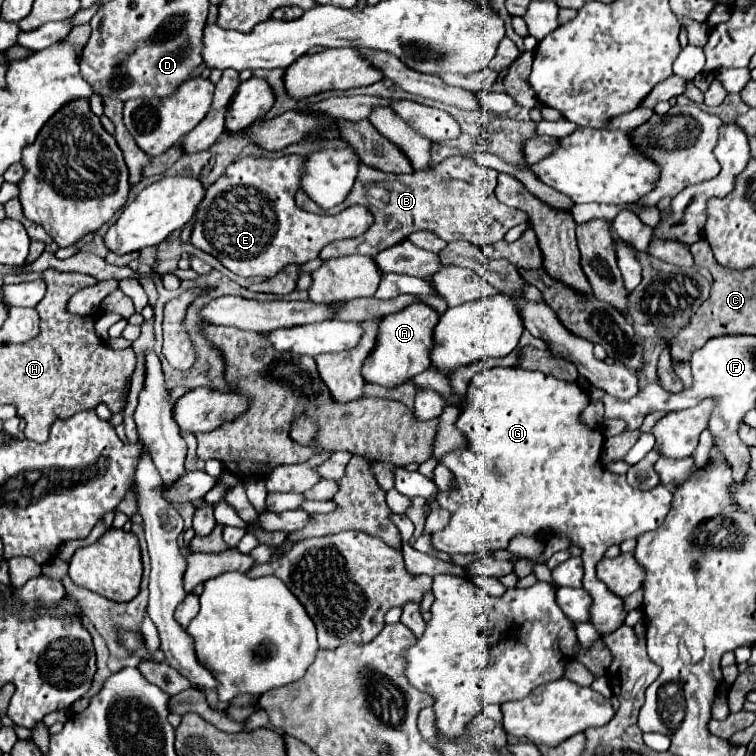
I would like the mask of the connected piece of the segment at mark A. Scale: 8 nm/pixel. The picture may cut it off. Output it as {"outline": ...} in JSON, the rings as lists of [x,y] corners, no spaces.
{"outline":[[[412,303],[398,313],[386,315],[378,323],[378,337],[374,349],[368,353],[362,375],[368,383],[384,385],[384,387],[398,387],[404,381],[412,379],[414,375],[426,371],[430,367],[430,349],[432,349],[432,329],[438,323],[438,313],[424,305]]]}

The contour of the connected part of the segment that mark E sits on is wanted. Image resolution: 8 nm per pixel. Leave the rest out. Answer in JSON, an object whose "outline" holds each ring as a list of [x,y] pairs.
{"outline":[[[300,155],[242,159],[228,165],[226,173],[206,191],[198,205],[192,245],[214,255],[226,269],[240,277],[270,279],[286,265],[316,259],[330,241],[358,237],[370,229],[374,217],[362,205],[352,205],[334,217],[320,217],[296,207],[294,193],[300,183],[300,167]]]}

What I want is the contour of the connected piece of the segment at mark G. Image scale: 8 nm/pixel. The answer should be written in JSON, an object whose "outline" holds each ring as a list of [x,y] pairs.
{"outline":[[[494,367],[494,369],[486,369],[478,375],[474,375],[468,383],[468,389],[466,389],[466,397],[468,397],[468,405],[462,409],[458,421],[456,421],[456,427],[466,435],[466,441],[468,441],[468,449],[466,451],[452,451],[448,455],[442,457],[442,465],[446,465],[452,473],[454,473],[454,479],[458,483],[458,491],[464,495],[466,503],[452,515],[452,521],[446,529],[438,531],[432,535],[430,543],[436,551],[442,551],[442,553],[448,553],[448,555],[456,555],[456,553],[492,553],[492,551],[498,551],[498,549],[506,549],[508,541],[518,535],[518,533],[524,533],[524,535],[536,535],[540,531],[544,531],[546,527],[552,527],[556,529],[560,535],[568,535],[572,539],[574,545],[578,545],[582,549],[582,561],[584,561],[584,589],[586,593],[590,593],[592,597],[592,605],[590,605],[590,623],[596,627],[596,631],[600,635],[606,635],[606,633],[612,633],[614,629],[618,629],[622,623],[624,623],[624,601],[620,597],[616,597],[614,593],[608,593],[606,585],[602,585],[602,581],[596,579],[596,563],[602,559],[604,551],[610,547],[610,545],[618,545],[622,543],[624,539],[632,539],[632,537],[638,537],[646,531],[652,531],[656,527],[660,527],[666,519],[666,513],[670,511],[670,503],[672,503],[672,491],[666,489],[664,485],[658,485],[652,489],[652,493],[648,491],[638,491],[634,487],[628,485],[626,477],[624,475],[614,475],[610,471],[606,471],[604,467],[600,467],[596,461],[600,457],[600,449],[602,449],[602,443],[604,443],[604,435],[598,431],[598,429],[588,429],[586,425],[580,423],[580,411],[588,405],[588,395],[584,389],[580,389],[576,383],[568,383],[568,381],[560,381],[552,375],[546,375],[546,373],[540,373],[540,371],[526,371],[526,369],[520,369],[520,367],[512,367],[512,369],[504,369],[504,367]]]}

